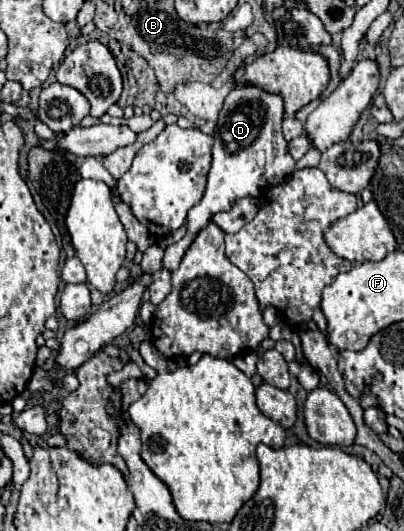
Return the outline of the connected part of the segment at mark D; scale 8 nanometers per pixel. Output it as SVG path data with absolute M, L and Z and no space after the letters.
M253 84L235 86L225 98L225 106L219 114L217 128L213 134L213 162L207 178L207 190L199 204L195 204L187 214L187 234L177 244L169 246L163 256L163 268L175 270L197 236L199 230L207 226L211 214L231 208L231 202L243 196L259 196L267 188L287 180L293 174L295 160L287 154L287 142L281 134L283 120L283 98L279 94L265 92Z

